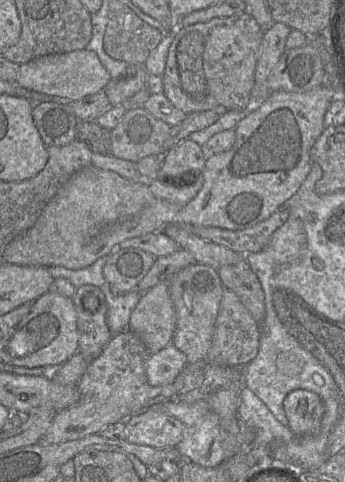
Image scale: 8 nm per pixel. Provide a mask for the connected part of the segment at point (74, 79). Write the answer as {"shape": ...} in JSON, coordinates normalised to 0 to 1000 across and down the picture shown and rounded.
{"shape":[[[235,102],[128,114],[55,135],[49,172],[70,185],[159,201],[226,207],[299,189],[322,164],[275,108]]]}

